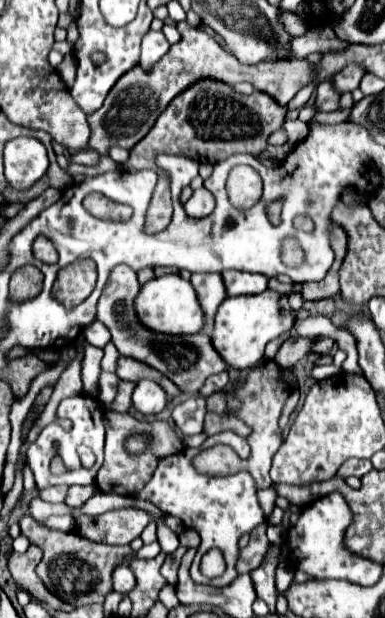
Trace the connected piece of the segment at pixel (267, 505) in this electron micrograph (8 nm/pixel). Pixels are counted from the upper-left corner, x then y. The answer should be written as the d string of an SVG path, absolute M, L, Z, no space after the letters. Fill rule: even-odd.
M273 488L267 490L259 490L259 504L265 512L265 518L271 514L271 510L275 508L275 500L277 500L277 492L273 492Z

